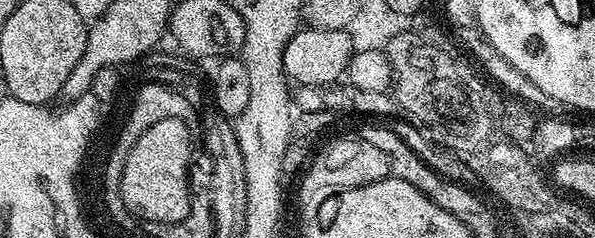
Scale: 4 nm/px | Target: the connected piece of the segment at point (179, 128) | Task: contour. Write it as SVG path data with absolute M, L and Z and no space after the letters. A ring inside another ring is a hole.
M162 119L152 125L132 145L124 166L122 178L122 198L126 209L132 214L139 214L146 222L175 222L188 216L192 205L190 198L190 138L192 131L176 119Z

